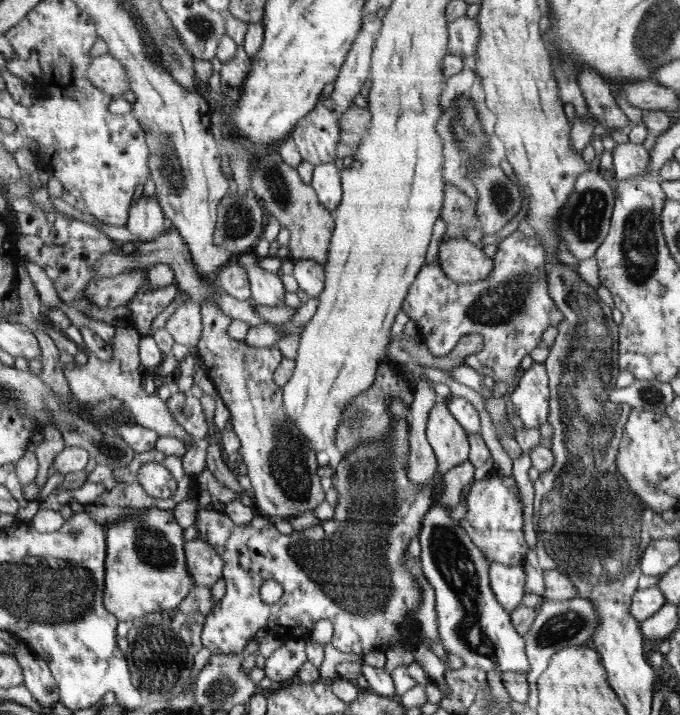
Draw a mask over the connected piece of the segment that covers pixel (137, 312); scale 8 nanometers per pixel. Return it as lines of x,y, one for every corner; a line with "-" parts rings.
145,278
141,290
126,304
133,315
128,321
124,320
122,325
134,327
140,334
146,332
152,320
176,298
178,289
175,284
170,284
153,290
152,286
149,286
149,278

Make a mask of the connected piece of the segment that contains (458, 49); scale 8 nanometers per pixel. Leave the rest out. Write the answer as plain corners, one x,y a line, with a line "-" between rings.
461,16
449,22
449,52
463,58
474,55
480,40
480,28
476,20

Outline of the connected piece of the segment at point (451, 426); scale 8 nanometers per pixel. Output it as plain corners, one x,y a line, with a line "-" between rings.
437,400
430,410
425,436
438,463
438,476
469,460
468,432
458,420
454,420
446,401

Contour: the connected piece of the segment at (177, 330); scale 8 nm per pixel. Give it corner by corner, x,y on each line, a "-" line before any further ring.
188,297
166,321
165,329
176,343
197,346
202,332
201,305
197,300

